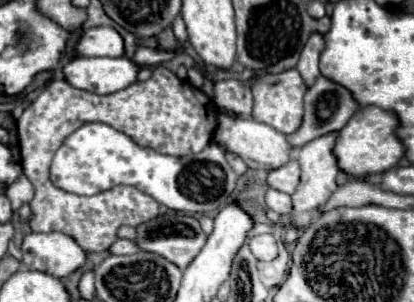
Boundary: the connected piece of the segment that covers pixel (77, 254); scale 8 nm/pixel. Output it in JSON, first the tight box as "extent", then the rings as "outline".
{"extent":[22,233,86,277],"outline":[[[30,233],[22,241],[22,263],[52,277],[68,277],[86,263],[84,249],[64,233]]]}

